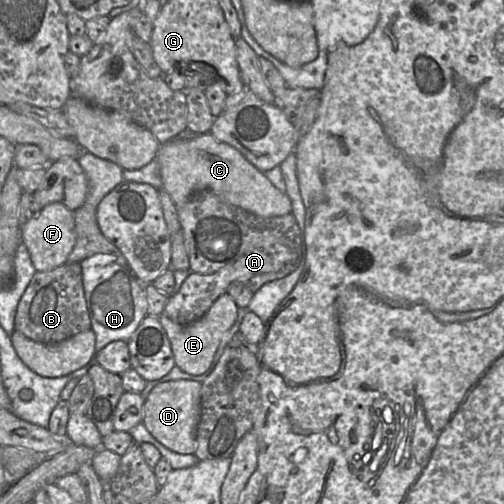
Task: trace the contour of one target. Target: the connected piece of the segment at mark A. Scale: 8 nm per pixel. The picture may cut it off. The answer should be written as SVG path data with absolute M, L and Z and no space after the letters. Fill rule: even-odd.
M204 190L194 193L180 208L178 208L178 214L186 252L189 257L190 272L193 273L190 273L183 281L180 289L168 298L163 313L172 321L180 325L188 325L202 318L210 309L215 300L224 293L229 294L234 299L236 305L239 308L245 308L248 306L251 298L261 288L261 286L285 278L287 275L298 269L300 266L303 266L304 264L305 245L303 241L303 233L301 233L299 225L292 213L279 217L260 217L239 207L227 204L211 191Z

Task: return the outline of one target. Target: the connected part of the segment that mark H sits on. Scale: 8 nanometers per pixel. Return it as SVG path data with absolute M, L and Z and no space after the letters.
M98 253L80 262L85 300L91 327L96 335L96 352L113 341L128 341L147 316L146 286L122 256Z

